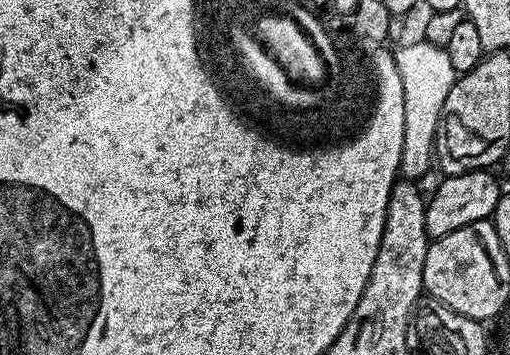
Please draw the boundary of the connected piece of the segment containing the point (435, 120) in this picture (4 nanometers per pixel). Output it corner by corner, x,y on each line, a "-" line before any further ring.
420,42
406,44
394,52
394,61
400,70
400,82
404,82
404,150
400,154
400,172
407,180
421,181
421,176
435,163
434,139
438,123
442,121
444,98
452,90
456,74
448,59
445,47

